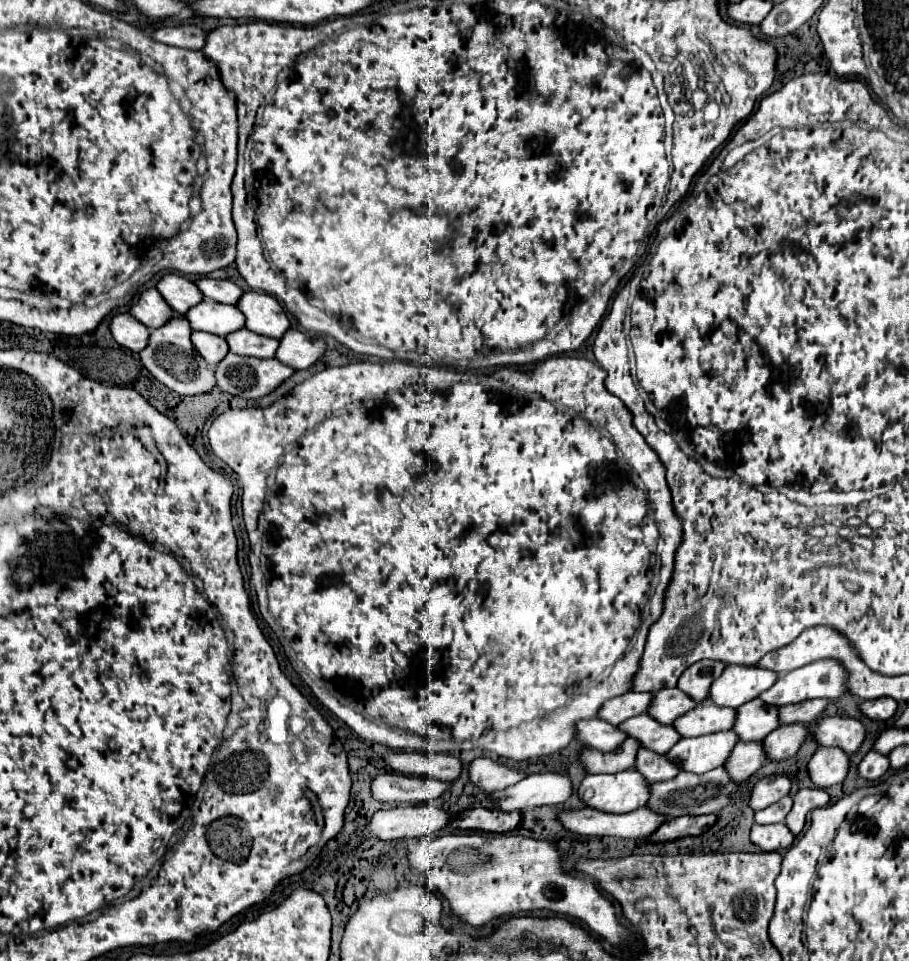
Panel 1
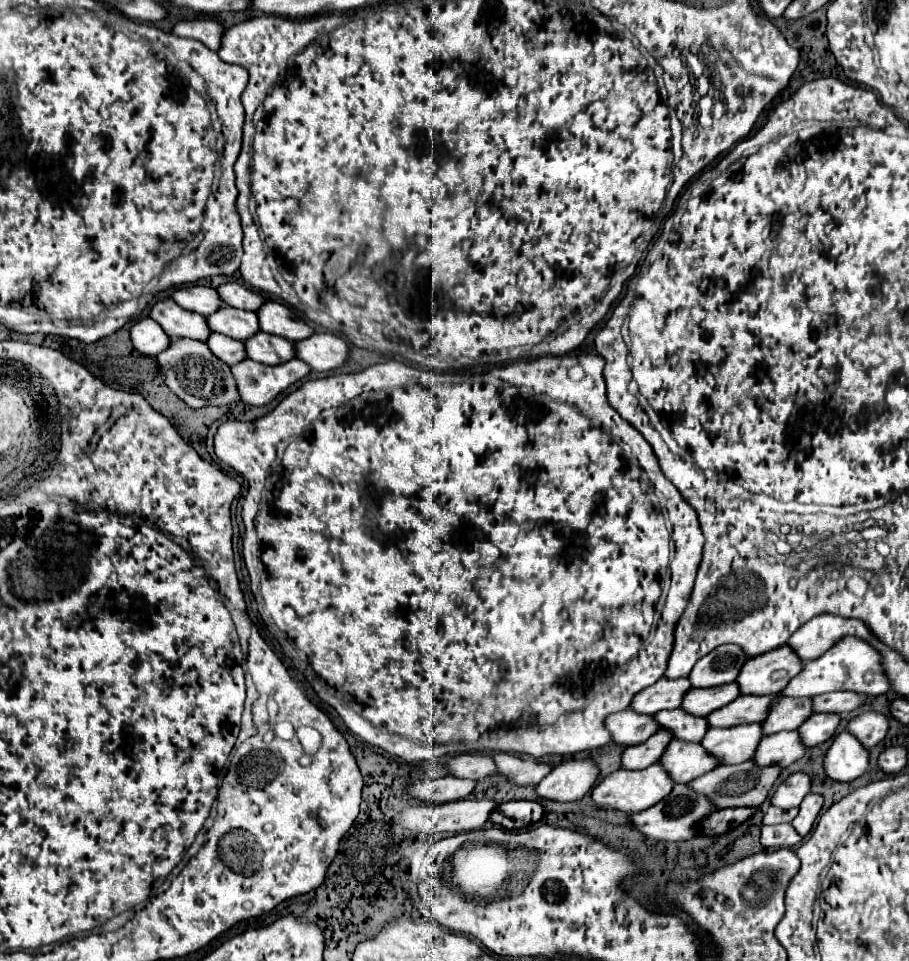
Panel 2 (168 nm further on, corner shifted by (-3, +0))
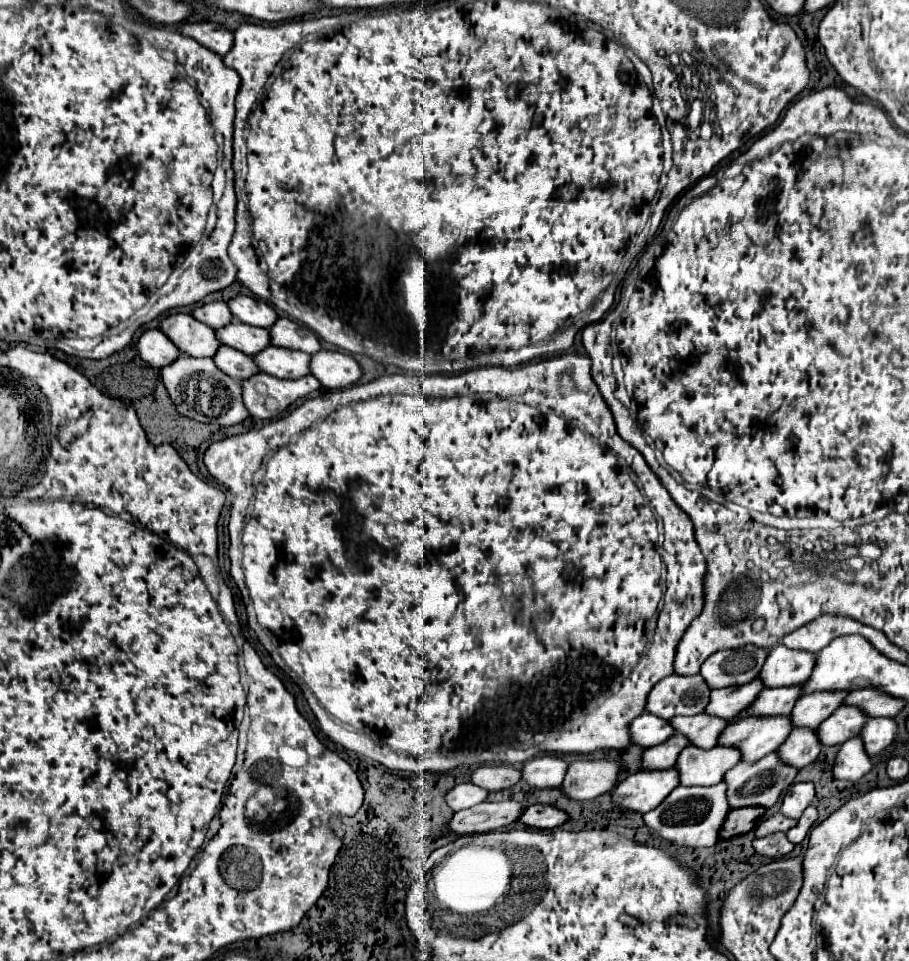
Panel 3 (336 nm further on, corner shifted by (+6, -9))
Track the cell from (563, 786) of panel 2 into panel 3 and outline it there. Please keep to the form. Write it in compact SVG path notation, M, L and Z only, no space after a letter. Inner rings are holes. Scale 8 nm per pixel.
M577 760L569 766L561 790L575 800L593 800L615 788L623 768L621 760Z

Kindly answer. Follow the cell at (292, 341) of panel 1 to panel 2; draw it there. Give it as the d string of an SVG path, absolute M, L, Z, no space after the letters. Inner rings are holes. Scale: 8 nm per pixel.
M314 333L304 341L296 341L294 353L306 361L312 371L332 371L346 361L348 345L334 333Z

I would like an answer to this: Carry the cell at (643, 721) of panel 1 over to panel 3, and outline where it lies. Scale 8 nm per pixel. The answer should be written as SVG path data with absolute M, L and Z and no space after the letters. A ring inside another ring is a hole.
M695 714L695 716L675 716L671 718L671 726L685 734L691 744L699 746L699 748L715 748L719 734L723 734L723 730L729 726L729 722L725 718L719 716L711 716L711 714Z

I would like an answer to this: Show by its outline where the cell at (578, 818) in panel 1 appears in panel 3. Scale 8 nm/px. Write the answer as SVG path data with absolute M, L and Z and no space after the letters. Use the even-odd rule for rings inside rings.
M725 782L709 786L709 788L677 786L665 798L665 802L661 802L659 808L653 808L651 812L647 812L643 816L643 820L651 830L661 834L665 840L671 840L681 846L699 848L699 846L715 846L715 842L719 840L719 830L721 830L729 810L731 810L731 806L727 802Z

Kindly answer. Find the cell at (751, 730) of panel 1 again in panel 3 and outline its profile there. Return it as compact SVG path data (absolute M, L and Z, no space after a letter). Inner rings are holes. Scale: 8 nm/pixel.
M805 694L799 698L791 712L791 720L795 726L807 726L807 728L817 728L825 718L829 718L839 706L843 706L843 698L847 694Z

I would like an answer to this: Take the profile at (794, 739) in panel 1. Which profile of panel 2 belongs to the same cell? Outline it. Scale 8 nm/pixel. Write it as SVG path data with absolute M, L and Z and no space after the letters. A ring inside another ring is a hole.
M812 713L812 717L808 717L808 721L804 721L804 725L800 725L796 731L800 733L800 741L804 741L806 747L814 747L830 739L838 723L840 717L834 713Z

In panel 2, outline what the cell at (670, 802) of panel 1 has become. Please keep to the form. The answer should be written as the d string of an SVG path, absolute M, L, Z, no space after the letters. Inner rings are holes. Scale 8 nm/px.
M744 761L738 765L720 765L700 777L696 777L696 781L688 783L688 787L698 793L708 797L708 801L716 807L716 809L726 809L726 807L758 807L768 791L772 789L776 777L780 775L780 767L758 767L754 765L754 761Z

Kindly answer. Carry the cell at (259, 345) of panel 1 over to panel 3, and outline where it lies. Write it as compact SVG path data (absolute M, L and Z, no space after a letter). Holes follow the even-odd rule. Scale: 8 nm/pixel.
M269 346L255 356L255 362L261 372L277 376L277 378L303 378L311 374L309 362L311 356L295 350L283 350L277 346Z

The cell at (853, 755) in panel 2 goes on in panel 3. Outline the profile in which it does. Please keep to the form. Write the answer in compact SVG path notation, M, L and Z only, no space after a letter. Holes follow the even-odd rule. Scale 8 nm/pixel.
M857 736L857 738L847 740L841 746L841 750L835 758L833 776L839 778L839 780L859 780L871 770L871 766L873 764L871 764L871 758L865 752L863 740Z

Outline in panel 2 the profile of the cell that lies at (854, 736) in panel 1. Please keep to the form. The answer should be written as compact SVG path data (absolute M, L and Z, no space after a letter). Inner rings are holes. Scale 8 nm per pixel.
M866 711L858 717L852 717L846 725L846 731L856 735L856 739L866 747L874 747L878 741L886 737L888 731L888 719L876 711Z

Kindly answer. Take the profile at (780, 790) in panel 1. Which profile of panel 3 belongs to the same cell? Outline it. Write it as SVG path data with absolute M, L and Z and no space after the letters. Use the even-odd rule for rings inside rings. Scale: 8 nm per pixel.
M801 782L801 784L793 784L789 788L789 792L783 796L781 802L781 812L787 818L795 818L799 820L803 810L811 804L811 800L815 798L815 786L811 782Z

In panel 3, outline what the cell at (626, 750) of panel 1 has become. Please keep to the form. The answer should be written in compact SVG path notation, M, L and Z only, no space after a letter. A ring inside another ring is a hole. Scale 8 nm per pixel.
M677 732L677 736L669 738L667 742L647 748L641 762L643 768L647 770L665 770L665 768L673 768L677 758L679 758L679 750L691 746L691 742L687 742L687 738L683 738L683 734Z

